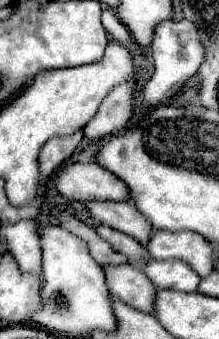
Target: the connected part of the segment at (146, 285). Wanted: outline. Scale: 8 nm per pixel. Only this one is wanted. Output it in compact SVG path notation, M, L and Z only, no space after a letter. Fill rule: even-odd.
M128 263L122 265L104 265L104 275L108 289L114 297L124 301L126 305L132 305L134 309L140 309L144 313L152 313L152 301L154 301L154 285L144 273Z

